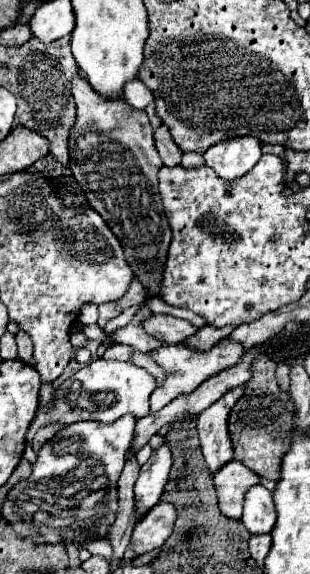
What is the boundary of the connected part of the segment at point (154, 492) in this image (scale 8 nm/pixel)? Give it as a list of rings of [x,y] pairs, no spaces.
[[[164,440],[164,444],[156,448],[148,458],[148,462],[140,468],[140,478],[134,486],[136,508],[140,518],[146,514],[146,510],[150,510],[154,504],[160,502],[160,496],[168,482],[170,468],[172,468],[172,452],[170,444]]]

